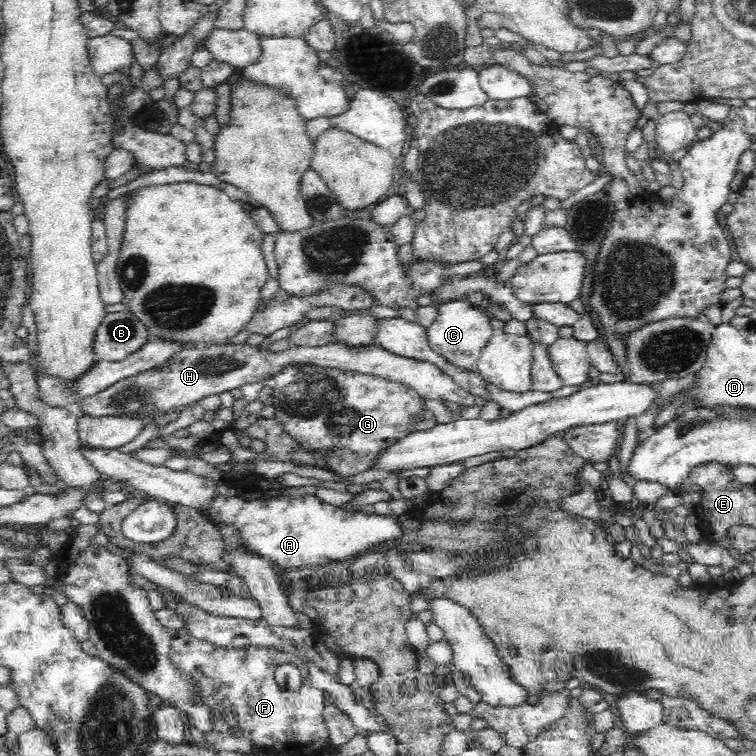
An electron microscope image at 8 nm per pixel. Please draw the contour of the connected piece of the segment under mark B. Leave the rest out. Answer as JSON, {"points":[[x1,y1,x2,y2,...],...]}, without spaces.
{"points":[[132,312,109,313,98,328,94,351,99,361,120,363,150,338,146,324]]}

